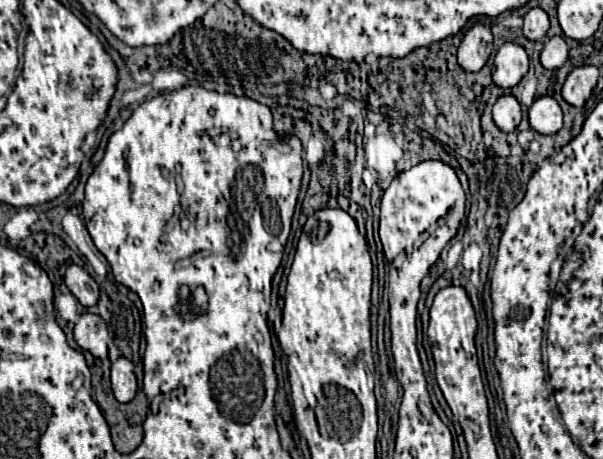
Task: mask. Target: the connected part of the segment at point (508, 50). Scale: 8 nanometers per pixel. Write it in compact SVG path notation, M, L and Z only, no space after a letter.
M503 43L495 55L493 81L503 89L515 87L529 69L527 53L517 43Z

